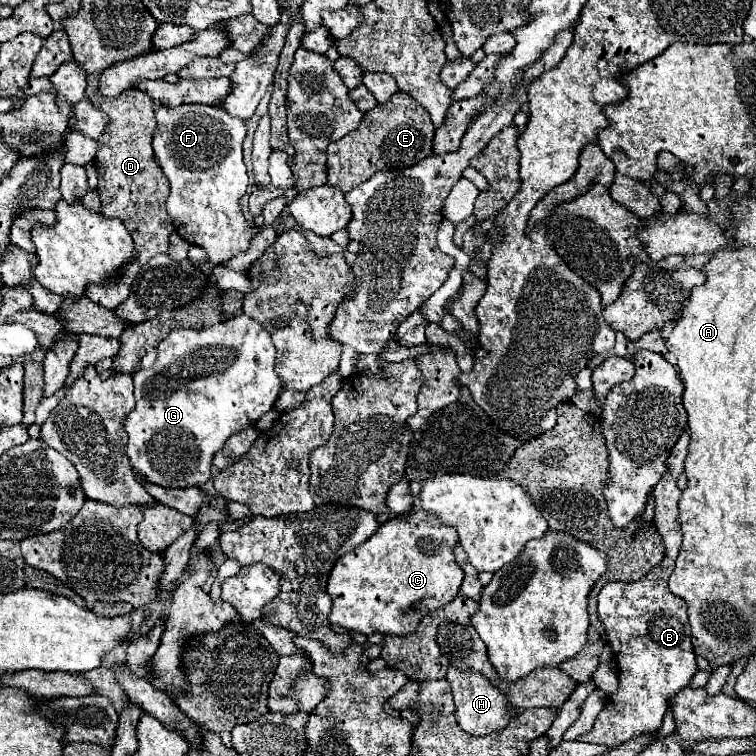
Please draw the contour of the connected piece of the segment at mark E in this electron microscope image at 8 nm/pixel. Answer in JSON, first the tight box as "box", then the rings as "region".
{"box":[326,93,434,193],"region":[[[394,93],[390,101],[370,109],[370,113],[364,115],[366,117],[360,121],[354,133],[330,143],[326,149],[328,185],[338,187],[342,193],[348,193],[354,189],[354,185],[364,183],[382,169],[396,169],[398,163],[400,167],[410,167],[432,153],[434,125],[428,111],[420,107],[410,95]]]}

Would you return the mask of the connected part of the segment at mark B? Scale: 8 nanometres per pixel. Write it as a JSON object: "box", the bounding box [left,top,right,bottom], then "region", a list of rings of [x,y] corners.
{"box":[580,429,698,745],"region":[[[688,429],[680,435],[670,457],[666,459],[666,475],[654,487],[656,513],[654,525],[664,537],[666,557],[658,567],[634,583],[608,583],[598,595],[598,615],[608,633],[608,641],[614,649],[614,659],[618,663],[618,691],[616,699],[608,699],[606,707],[600,711],[594,729],[588,735],[582,735],[580,741],[604,743],[604,745],[622,745],[624,741],[656,731],[662,727],[662,719],[668,711],[668,699],[678,693],[682,687],[690,685],[694,673],[698,671],[696,653],[692,645],[692,633],[686,613],[686,603],[682,597],[670,593],[666,579],[672,573],[674,561],[680,553],[682,533],[678,521],[678,477],[684,471],[684,459],[688,455]]]}

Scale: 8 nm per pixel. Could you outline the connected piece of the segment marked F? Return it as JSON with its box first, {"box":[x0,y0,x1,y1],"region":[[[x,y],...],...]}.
{"box":[152,103,258,265],"region":[[[202,103],[160,107],[156,109],[156,121],[152,149],[170,181],[166,207],[176,231],[188,243],[206,249],[210,261],[218,265],[246,251],[250,239],[258,233],[256,227],[246,223],[238,205],[248,187],[246,165],[242,161],[242,141],[248,121],[230,117],[222,107]]]}

